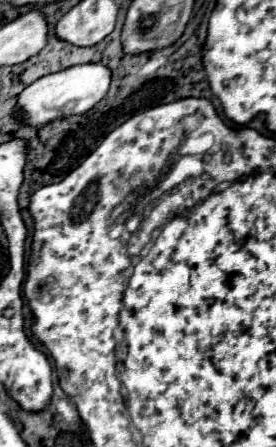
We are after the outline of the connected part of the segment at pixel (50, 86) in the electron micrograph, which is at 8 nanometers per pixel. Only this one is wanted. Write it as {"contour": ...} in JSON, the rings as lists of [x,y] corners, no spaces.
{"contour":[[[81,64],[71,66],[55,74],[47,74],[33,84],[29,84],[19,96],[17,96],[17,118],[33,128],[43,128],[45,124],[53,120],[63,120],[69,116],[81,116],[89,112],[97,102],[101,102],[109,90],[111,82],[111,70],[103,64]]]}

